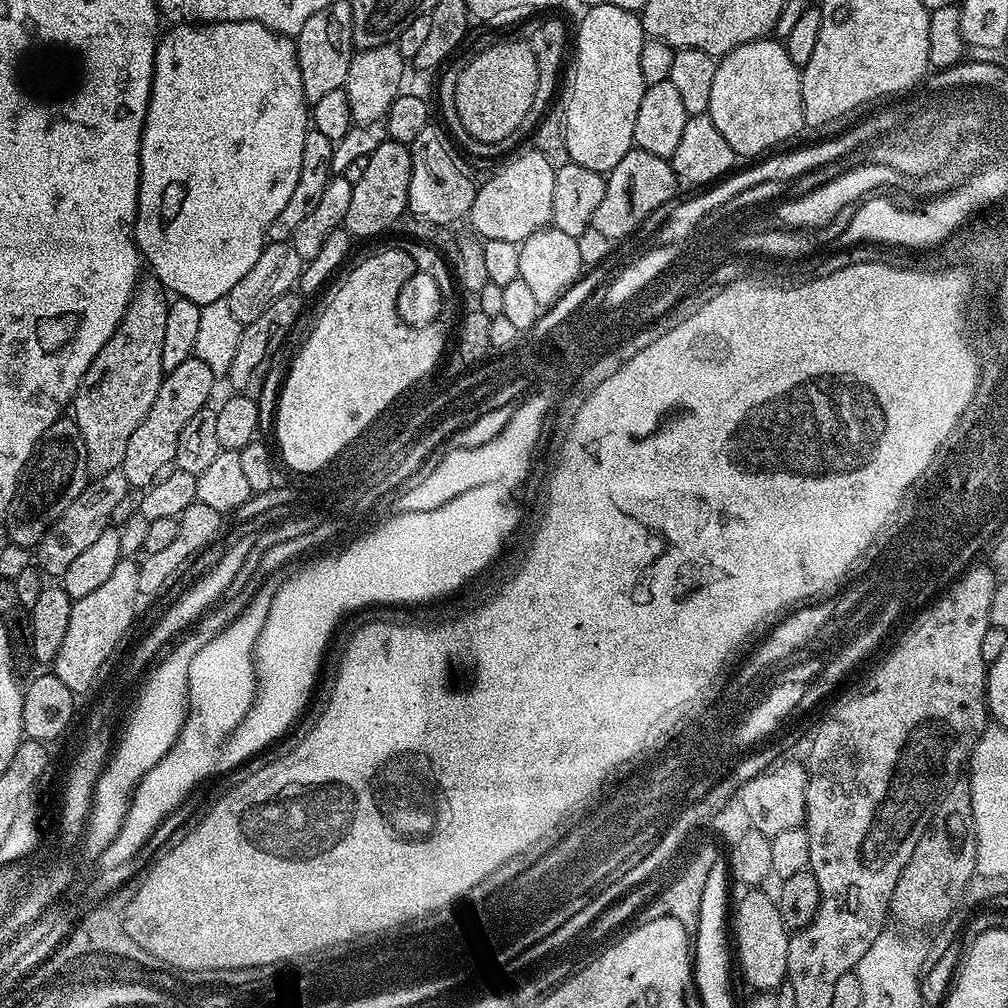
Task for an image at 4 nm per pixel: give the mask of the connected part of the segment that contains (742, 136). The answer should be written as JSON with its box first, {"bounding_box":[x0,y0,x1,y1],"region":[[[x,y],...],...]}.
{"bounding_box":[706,38,805,157],"region":[[[775,38],[746,42],[719,57],[714,82],[710,82],[710,106],[706,115],[718,126],[722,138],[730,142],[737,157],[763,157],[805,127],[800,73],[787,47]]]}

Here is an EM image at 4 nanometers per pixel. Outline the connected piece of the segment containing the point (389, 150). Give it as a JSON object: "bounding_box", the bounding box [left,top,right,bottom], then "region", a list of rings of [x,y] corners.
{"bounding_box":[342,139,412,236],"region":[[[386,139],[368,157],[366,171],[358,182],[352,185],[350,210],[342,225],[349,236],[376,236],[388,227],[395,225],[400,217],[408,212],[408,191],[410,190],[410,170],[412,154],[407,144]]]}

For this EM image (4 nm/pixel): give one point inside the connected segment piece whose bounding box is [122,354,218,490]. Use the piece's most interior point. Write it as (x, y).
(186, 389)

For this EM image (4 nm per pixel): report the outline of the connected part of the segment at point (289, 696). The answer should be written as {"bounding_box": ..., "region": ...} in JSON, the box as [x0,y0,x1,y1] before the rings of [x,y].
{"bounding_box":[216,490,508,770],"region":[[[466,490],[458,494],[458,498],[450,498],[446,506],[438,506],[438,510],[426,510],[425,512],[402,512],[399,520],[393,520],[387,527],[380,528],[374,536],[370,536],[363,543],[353,545],[349,543],[341,550],[337,556],[324,556],[321,560],[316,560],[313,564],[308,564],[305,568],[300,568],[285,584],[281,583],[277,587],[274,598],[270,602],[270,614],[266,614],[266,624],[260,631],[260,640],[256,644],[256,674],[258,677],[258,695],[250,706],[246,718],[233,730],[228,737],[223,749],[216,754],[216,768],[222,770],[228,763],[244,764],[251,756],[256,756],[267,744],[272,744],[275,740],[280,740],[292,728],[292,723],[300,716],[300,711],[304,708],[304,703],[312,696],[312,687],[316,684],[316,675],[320,672],[320,663],[324,660],[324,651],[328,648],[328,639],[332,636],[332,631],[336,628],[336,623],[343,618],[347,612],[356,612],[359,608],[364,608],[367,604],[424,604],[427,600],[436,600],[439,596],[448,596],[451,592],[456,592],[467,580],[472,580],[488,563],[495,561],[496,544],[504,540],[504,532],[508,532],[508,520],[504,520],[504,508],[500,505],[500,500],[492,500],[488,492],[474,492]]]}

